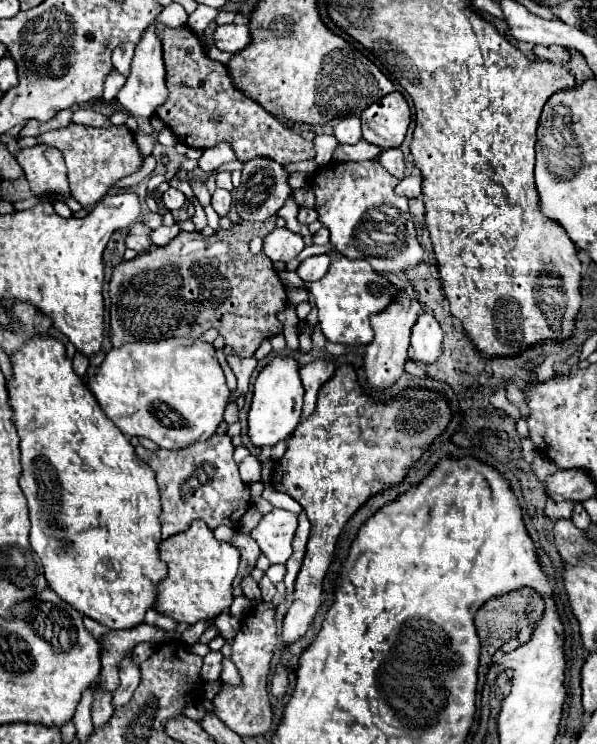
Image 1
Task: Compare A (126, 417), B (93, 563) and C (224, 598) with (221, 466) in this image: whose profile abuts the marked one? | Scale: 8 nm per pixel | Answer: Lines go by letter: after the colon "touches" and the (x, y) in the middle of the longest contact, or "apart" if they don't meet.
A: touches (187, 446)
B: touches (157, 488)
C: touches (188, 528)

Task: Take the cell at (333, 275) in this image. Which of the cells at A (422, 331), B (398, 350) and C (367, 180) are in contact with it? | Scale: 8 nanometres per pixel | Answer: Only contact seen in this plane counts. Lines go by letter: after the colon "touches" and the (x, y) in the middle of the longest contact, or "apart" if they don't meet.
A: apart
B: touches (379, 313)
C: touches (358, 258)

